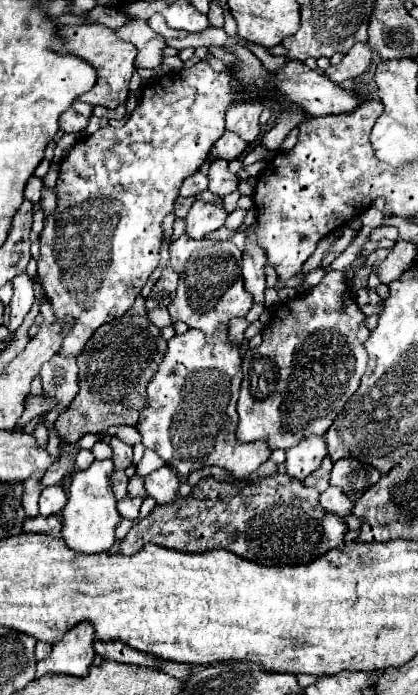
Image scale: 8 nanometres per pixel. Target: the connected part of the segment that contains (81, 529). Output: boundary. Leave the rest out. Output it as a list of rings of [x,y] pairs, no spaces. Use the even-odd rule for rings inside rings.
[[[94,460],[88,470],[80,470],[72,476],[68,488],[68,502],[62,510],[62,538],[68,548],[84,554],[98,554],[112,548],[116,540],[114,530],[120,522],[120,514],[116,508],[118,502],[110,490],[112,472],[112,460]]]

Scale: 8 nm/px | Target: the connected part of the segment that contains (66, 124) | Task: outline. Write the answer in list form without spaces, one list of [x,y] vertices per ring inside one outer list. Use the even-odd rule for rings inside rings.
[[[72,108],[60,116],[60,128],[64,132],[82,132],[88,126],[88,118],[76,114]]]

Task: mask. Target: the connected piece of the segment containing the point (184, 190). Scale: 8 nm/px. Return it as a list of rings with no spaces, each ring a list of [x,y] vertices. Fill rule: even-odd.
[[[196,172],[194,176],[186,178],[186,182],[182,184],[180,196],[196,196],[196,194],[200,194],[200,192],[206,190],[206,188],[208,188],[208,178],[206,178],[204,174]]]

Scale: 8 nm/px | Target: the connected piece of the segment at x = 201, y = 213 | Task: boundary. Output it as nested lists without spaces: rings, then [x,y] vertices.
[[[194,200],[190,212],[184,220],[186,220],[186,236],[190,236],[194,240],[202,240],[210,232],[224,226],[226,212],[224,212],[224,208],[216,208],[212,204],[204,204],[200,200]]]

